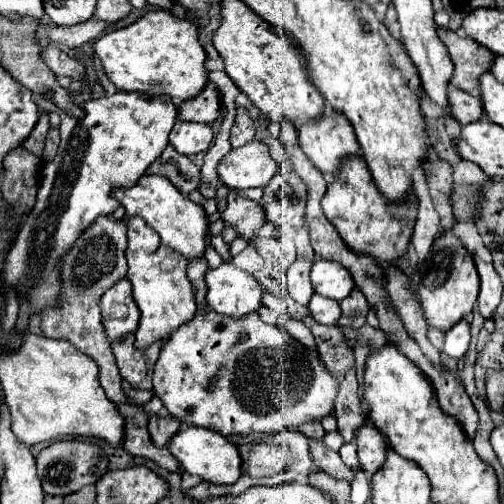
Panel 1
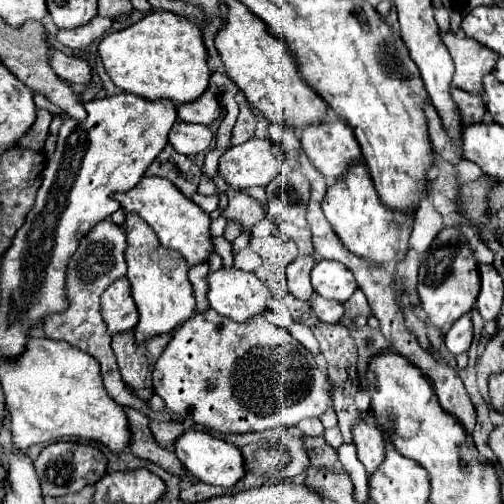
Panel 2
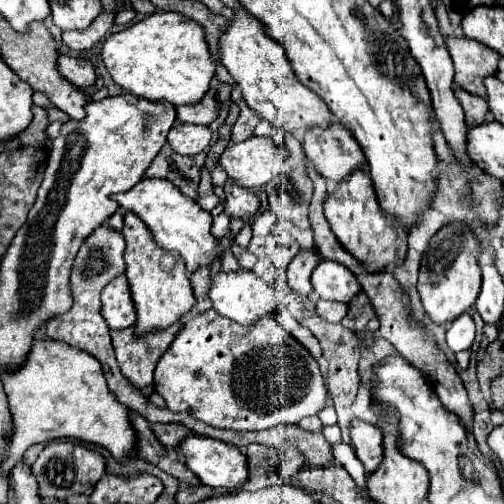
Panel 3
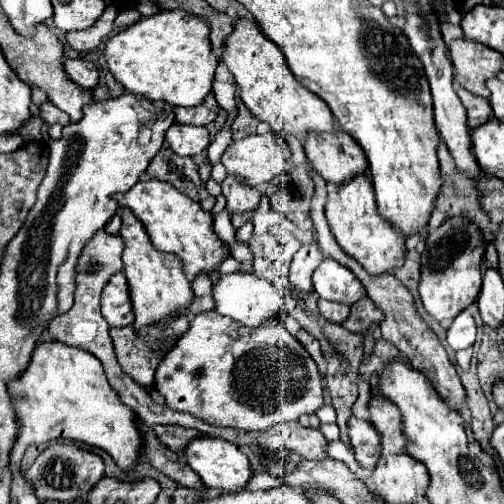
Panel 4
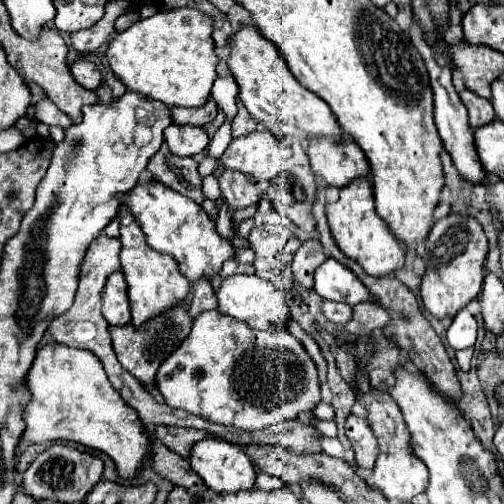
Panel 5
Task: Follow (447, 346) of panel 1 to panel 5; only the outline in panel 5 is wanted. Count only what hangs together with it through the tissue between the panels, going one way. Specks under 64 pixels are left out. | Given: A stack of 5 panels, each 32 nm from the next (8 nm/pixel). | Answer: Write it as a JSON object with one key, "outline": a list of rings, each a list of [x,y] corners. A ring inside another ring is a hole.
{"outline":[[[462,308],[448,328],[448,344],[454,350],[462,350],[474,346],[474,342],[476,342],[476,318],[466,308]]]}

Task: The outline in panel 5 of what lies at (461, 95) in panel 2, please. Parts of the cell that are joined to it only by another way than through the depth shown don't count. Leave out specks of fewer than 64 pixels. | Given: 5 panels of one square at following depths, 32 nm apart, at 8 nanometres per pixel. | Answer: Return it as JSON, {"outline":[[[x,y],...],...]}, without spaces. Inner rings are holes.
{"outline":[[[462,90],[462,92],[460,92],[460,100],[462,100],[462,104],[468,108],[468,112],[470,112],[470,126],[472,126],[472,128],[486,126],[488,122],[492,122],[492,120],[496,118],[496,114],[492,112],[490,100],[480,98],[480,96],[476,96],[476,94],[470,92],[470,90]]]}

